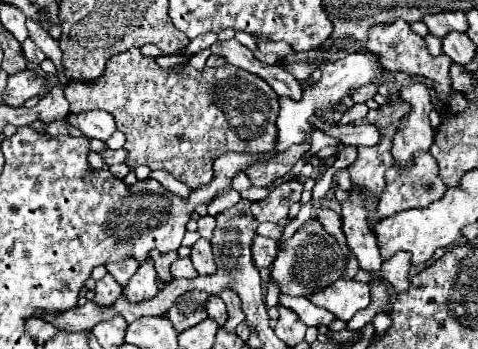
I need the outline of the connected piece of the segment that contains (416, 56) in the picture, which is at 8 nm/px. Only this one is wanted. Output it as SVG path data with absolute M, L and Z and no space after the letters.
M395 19L389 25L379 23L379 25L371 27L369 37L367 37L367 51L377 55L379 61L381 61L381 67L385 67L391 73L399 73L399 71L403 71L403 73L419 73L419 75L431 79L433 87L435 87L435 97L439 101L443 101L443 103L449 99L449 95L451 95L451 77L449 77L451 59L447 59L445 55L431 57L427 47L425 47L425 43L423 43L423 37L413 33L407 21Z

